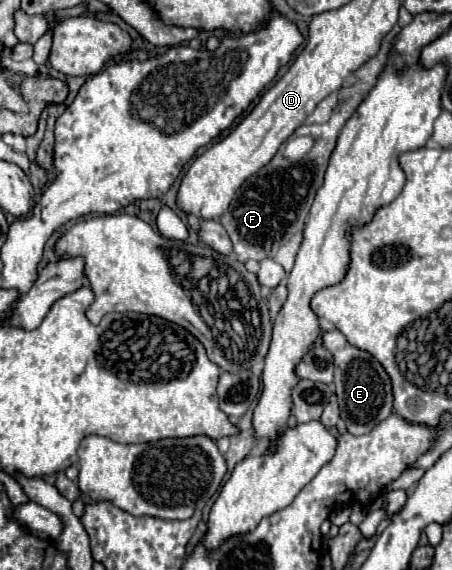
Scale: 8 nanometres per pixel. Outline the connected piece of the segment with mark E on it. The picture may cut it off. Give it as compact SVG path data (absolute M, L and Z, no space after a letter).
M339 331L323 333L323 343L335 357L337 401L347 431L351 435L365 435L373 431L381 421L385 421L393 413L393 391L389 375L373 355L353 347Z

